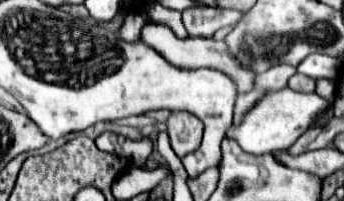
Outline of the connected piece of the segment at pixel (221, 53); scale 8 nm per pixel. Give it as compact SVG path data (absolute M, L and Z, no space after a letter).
M148 23L142 29L142 41L148 43L152 49L156 49L160 55L164 55L164 59L168 59L172 65L182 67L182 69L202 69L202 67L210 67L210 69L218 69L226 75L230 75L234 79L234 83L238 85L240 93L248 93L254 89L254 81L256 81L256 73L248 67L244 67L228 49L228 45L224 41L216 41L216 39L202 39L202 37L188 37L188 39L178 39L170 27L166 25L158 25L158 23Z

